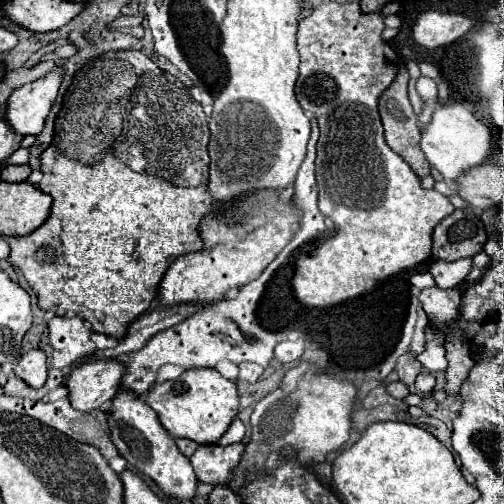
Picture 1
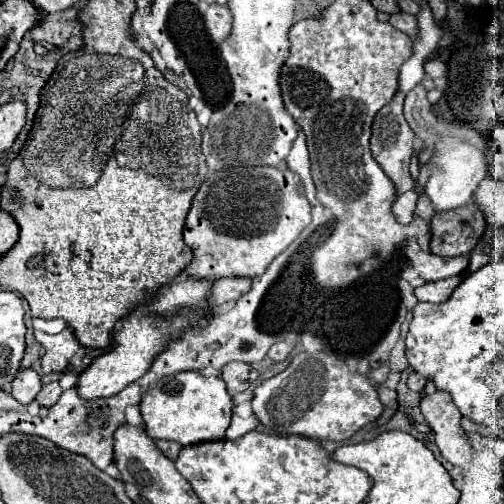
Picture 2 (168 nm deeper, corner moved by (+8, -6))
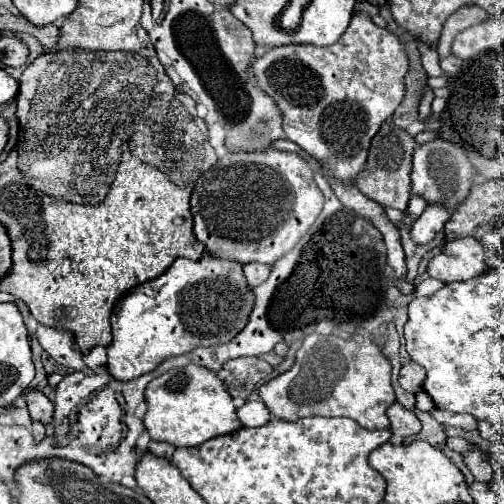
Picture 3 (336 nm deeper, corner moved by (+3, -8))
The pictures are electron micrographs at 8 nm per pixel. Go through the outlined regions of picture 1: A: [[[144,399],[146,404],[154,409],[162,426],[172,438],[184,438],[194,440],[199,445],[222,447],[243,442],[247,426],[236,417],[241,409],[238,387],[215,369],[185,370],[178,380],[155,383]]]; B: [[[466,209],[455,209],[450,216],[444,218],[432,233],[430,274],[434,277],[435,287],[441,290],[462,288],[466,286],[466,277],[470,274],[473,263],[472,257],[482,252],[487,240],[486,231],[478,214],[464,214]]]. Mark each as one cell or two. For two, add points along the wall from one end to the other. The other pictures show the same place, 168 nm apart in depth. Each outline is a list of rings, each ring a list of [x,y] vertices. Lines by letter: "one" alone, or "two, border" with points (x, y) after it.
A: two, border (235, 416), (224, 433), (213, 444)
B: two, border (471, 258), (461, 257), (453, 261), (432, 260)

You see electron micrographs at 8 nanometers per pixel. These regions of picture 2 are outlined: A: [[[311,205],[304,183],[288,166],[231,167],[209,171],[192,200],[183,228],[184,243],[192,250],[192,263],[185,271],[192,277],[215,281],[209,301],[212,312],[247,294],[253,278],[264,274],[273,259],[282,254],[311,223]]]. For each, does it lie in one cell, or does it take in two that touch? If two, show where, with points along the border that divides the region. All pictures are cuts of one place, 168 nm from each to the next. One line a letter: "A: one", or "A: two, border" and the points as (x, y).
A: two, border (252, 279), (247, 276), (227, 276), (214, 280)

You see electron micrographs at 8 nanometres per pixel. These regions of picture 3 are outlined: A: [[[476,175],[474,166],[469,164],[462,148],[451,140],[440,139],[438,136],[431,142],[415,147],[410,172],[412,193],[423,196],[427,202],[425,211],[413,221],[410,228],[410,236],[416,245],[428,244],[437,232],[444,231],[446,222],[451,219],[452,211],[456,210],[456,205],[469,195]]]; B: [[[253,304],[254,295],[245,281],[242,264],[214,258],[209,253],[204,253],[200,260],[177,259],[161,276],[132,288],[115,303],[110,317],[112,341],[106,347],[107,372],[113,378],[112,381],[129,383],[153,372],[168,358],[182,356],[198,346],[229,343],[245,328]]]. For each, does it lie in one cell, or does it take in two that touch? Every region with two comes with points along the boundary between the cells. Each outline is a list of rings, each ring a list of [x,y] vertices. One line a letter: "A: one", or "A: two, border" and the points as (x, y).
A: two, border (427, 203), (441, 203), (452, 210)
B: one

